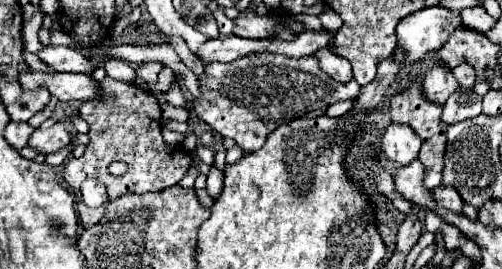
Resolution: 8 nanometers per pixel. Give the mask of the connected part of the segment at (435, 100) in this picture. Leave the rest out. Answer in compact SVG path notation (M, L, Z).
M432 66L422 82L422 94L428 102L442 106L446 102L446 98L458 88L456 78L452 76L452 72L442 70L442 66Z

